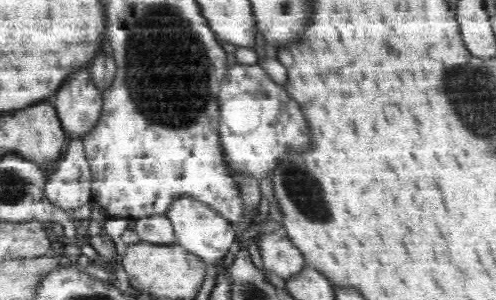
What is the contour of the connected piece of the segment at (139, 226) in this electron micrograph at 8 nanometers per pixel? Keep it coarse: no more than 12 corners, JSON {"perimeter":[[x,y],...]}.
{"perimeter":[[165,213],[136,219],[142,242],[173,245],[176,233]]}

